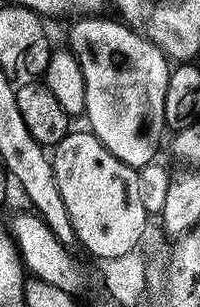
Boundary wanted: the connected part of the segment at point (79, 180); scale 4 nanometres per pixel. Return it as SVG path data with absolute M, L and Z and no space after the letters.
M89 130L67 132L59 144L53 145L52 159L56 185L59 187L60 198L63 199L68 218L71 219L77 243L86 247L95 258L124 255L137 249L142 244L142 235L146 232L146 204L142 201L139 173L110 153L101 144L100 138Z

